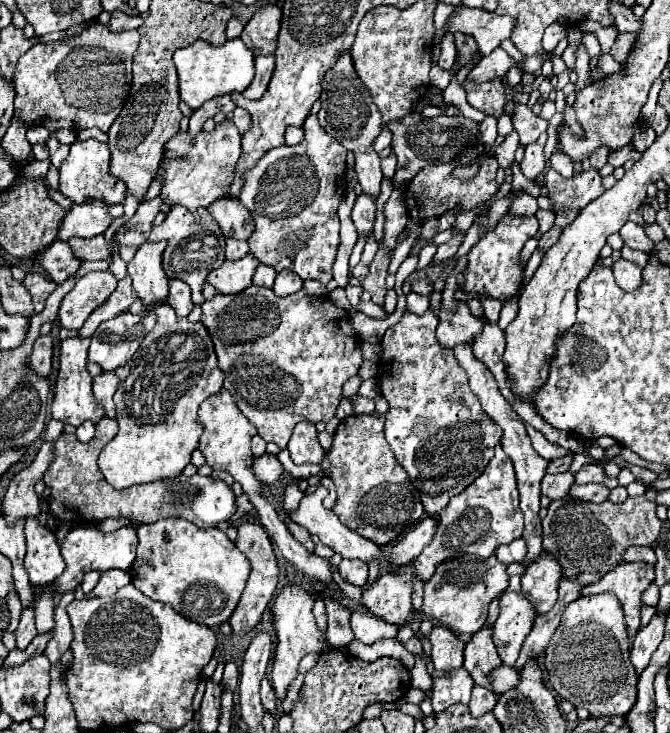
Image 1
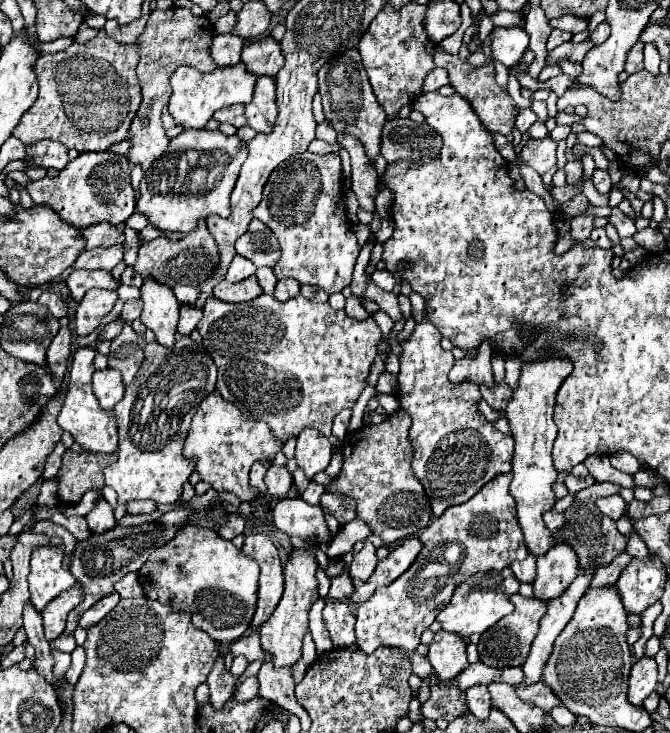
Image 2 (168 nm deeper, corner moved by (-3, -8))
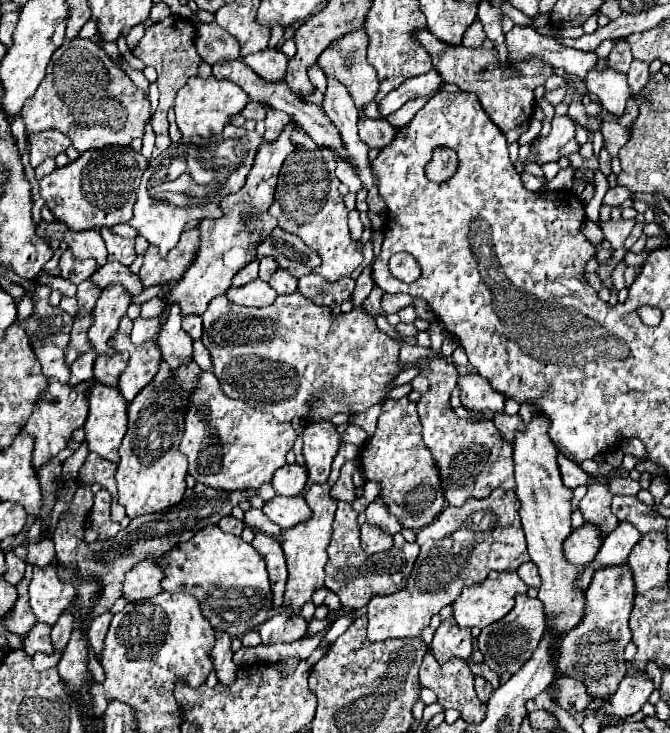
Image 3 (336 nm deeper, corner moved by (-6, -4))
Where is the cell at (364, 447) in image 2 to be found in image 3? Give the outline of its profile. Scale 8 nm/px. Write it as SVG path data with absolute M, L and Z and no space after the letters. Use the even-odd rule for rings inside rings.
M408 396L400 400L386 400L386 404L382 404L376 434L360 452L360 466L366 480L382 484L380 498L390 506L392 514L400 518L404 528L418 532L420 528L432 524L446 508L442 482L438 480L438 466L422 442L418 410Z

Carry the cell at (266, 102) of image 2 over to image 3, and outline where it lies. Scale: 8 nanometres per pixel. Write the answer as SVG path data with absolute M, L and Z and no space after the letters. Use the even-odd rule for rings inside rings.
M268 110L264 122L266 122L264 140L266 140L266 142L274 142L274 140L280 136L282 128L286 128L286 124L292 122L292 118L290 118L286 112L280 112L280 110Z

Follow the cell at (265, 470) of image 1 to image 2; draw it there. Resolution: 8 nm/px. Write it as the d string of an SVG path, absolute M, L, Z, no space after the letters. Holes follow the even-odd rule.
M271 466L267 470L267 476L265 476L265 486L267 486L267 492L271 496L277 496L277 498L283 498L289 488L293 484L293 476L287 472L285 466Z

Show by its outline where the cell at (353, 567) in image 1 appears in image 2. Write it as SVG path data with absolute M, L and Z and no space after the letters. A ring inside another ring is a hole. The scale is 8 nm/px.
M367 542L363 546L363 550L353 558L351 564L351 578L353 580L363 580L367 582L367 578L373 574L377 566L377 556L375 556L375 546L371 542Z

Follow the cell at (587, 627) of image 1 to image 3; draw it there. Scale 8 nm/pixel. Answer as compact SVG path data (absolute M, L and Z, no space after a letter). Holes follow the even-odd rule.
M626 564L602 566L594 572L592 582L586 590L586 616L584 620L566 634L562 640L562 656L558 668L572 678L578 678L594 694L596 700L608 700L618 688L618 682L626 676L624 648L630 642L628 616L634 606L634 578Z

